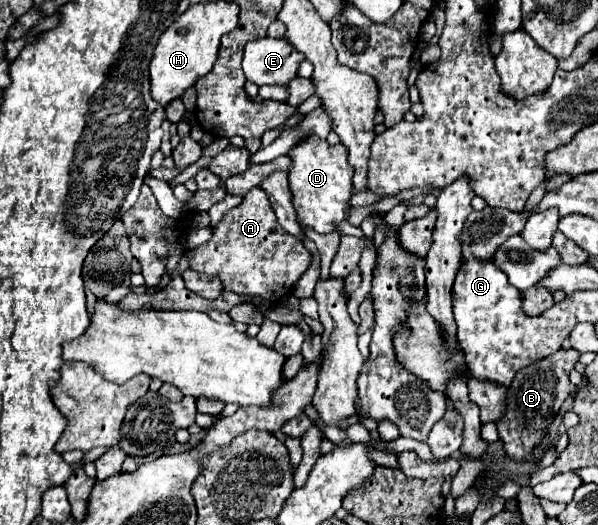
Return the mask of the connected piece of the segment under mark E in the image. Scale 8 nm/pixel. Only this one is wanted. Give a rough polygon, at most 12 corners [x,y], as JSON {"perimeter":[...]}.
{"perimeter":[[281,40],[245,44],[243,72],[257,86],[289,84],[305,60]]}

